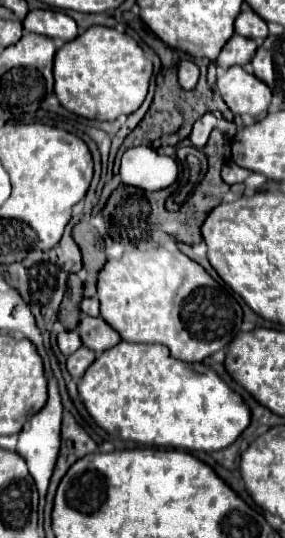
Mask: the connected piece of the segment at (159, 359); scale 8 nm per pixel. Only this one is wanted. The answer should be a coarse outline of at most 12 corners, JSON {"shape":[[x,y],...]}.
{"shape":[[119,341],[77,383],[111,437],[229,447],[249,407],[203,363]]}

